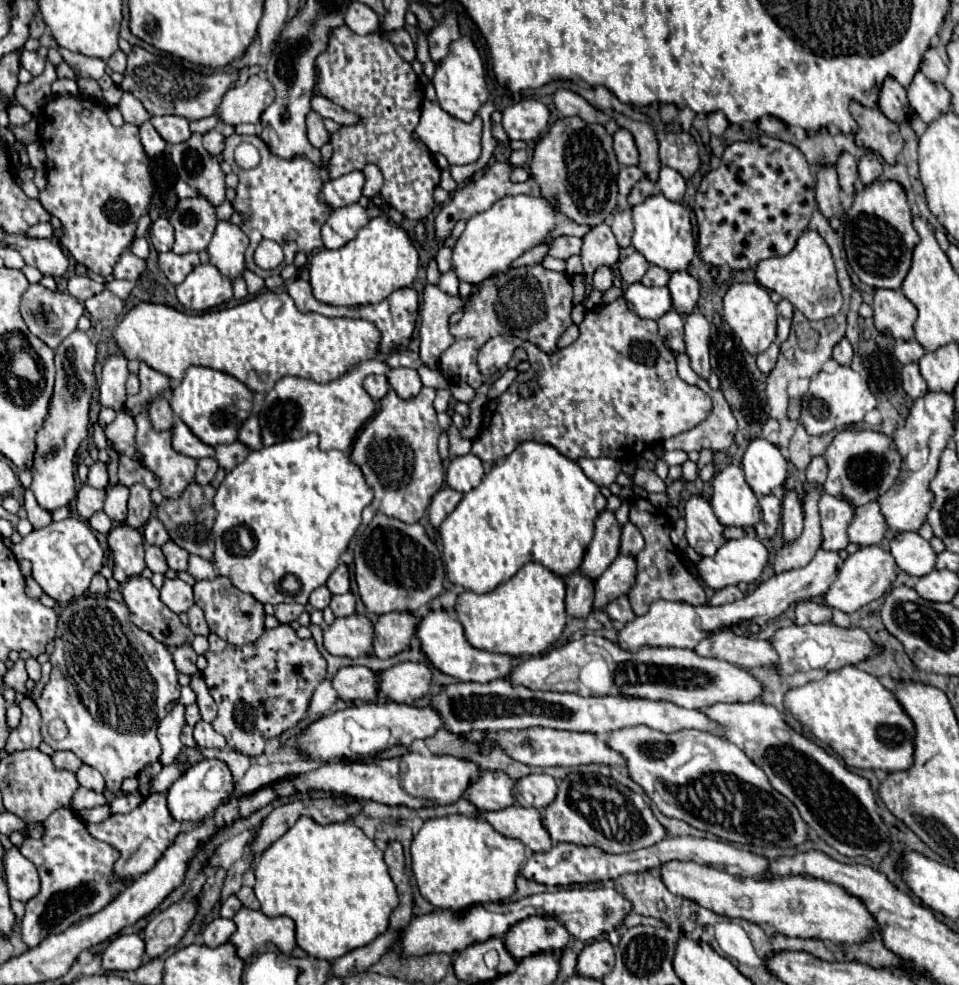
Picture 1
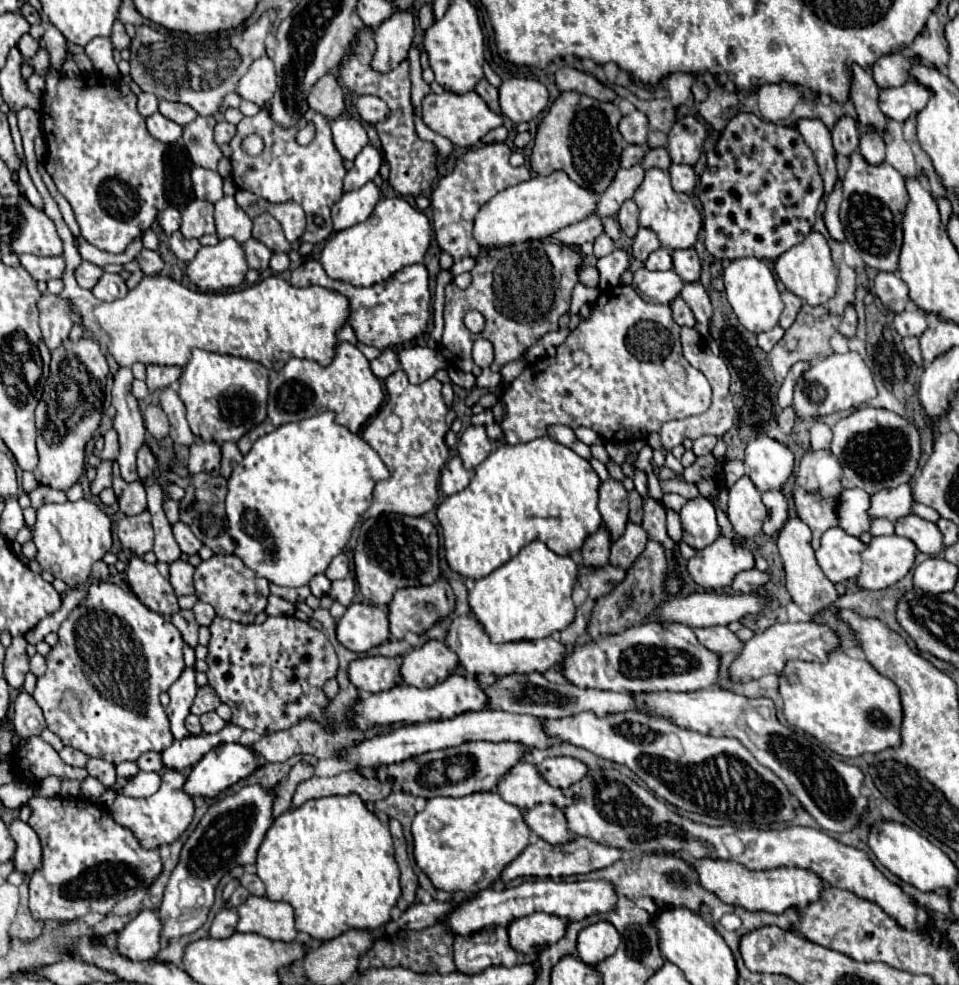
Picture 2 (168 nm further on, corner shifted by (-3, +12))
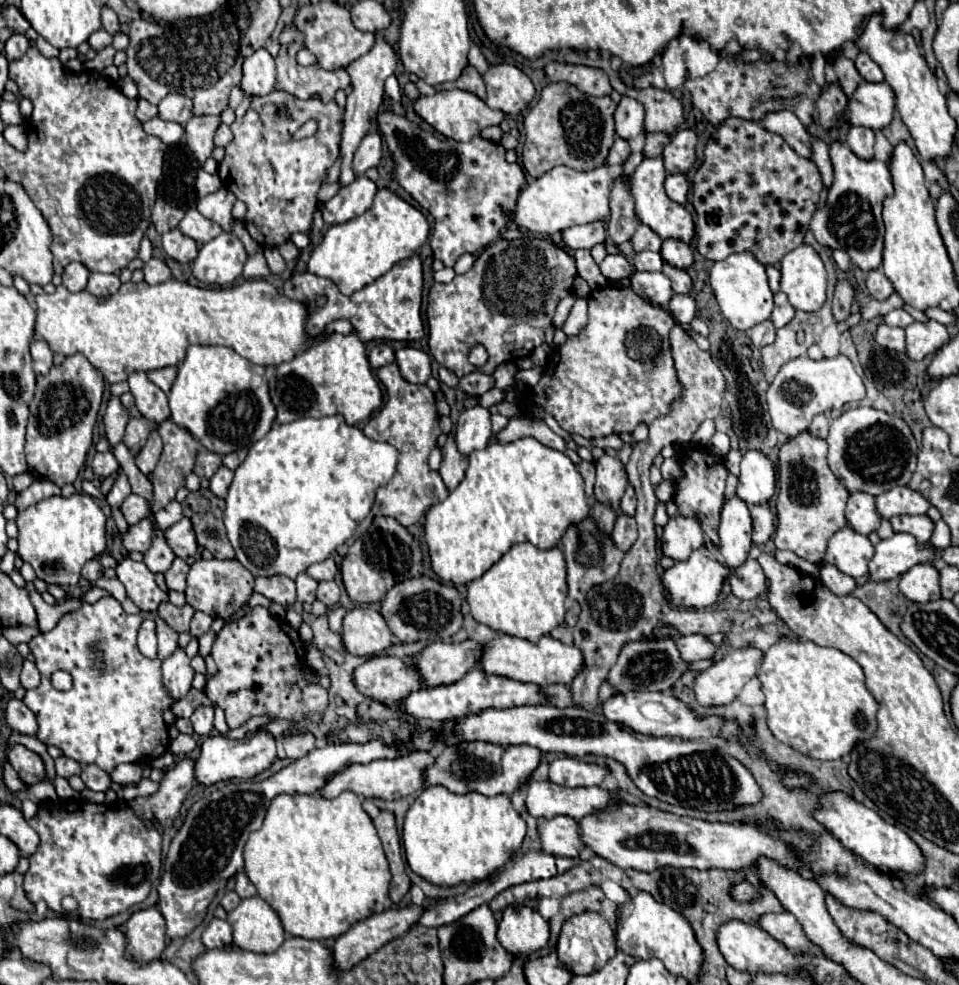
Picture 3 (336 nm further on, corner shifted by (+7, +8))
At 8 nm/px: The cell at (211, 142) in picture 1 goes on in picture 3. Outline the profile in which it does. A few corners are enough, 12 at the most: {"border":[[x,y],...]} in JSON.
{"border":[[221,124],[215,132],[215,146],[225,148],[233,140],[231,128]]}

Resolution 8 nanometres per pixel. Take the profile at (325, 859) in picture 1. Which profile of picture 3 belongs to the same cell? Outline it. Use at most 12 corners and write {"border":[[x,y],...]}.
{"border":[[353,792],[275,796],[245,872],[285,932],[385,910],[389,862]]}

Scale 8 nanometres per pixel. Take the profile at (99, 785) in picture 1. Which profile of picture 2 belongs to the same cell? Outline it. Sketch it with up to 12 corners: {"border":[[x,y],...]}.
{"border":[[89,758],[87,772],[107,788],[115,784],[115,766]]}

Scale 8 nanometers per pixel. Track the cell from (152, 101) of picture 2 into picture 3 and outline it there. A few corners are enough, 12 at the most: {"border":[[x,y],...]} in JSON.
{"border":[[139,98],[137,118],[147,122],[157,116],[157,106]]}

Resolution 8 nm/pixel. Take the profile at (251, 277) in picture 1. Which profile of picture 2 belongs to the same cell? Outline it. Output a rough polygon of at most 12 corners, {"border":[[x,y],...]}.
{"border":[[251,238],[243,244],[249,268],[267,270],[271,250]]}

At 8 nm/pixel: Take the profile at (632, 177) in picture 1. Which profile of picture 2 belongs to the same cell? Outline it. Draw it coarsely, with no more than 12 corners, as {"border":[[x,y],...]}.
{"border":[[627,146],[621,154],[621,168],[641,164],[645,150]]}

